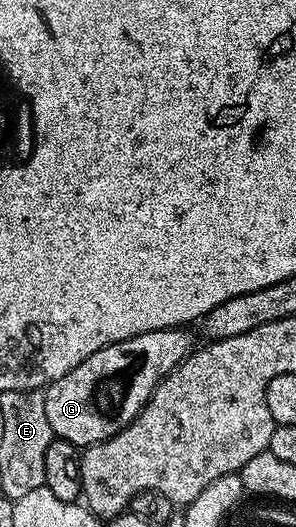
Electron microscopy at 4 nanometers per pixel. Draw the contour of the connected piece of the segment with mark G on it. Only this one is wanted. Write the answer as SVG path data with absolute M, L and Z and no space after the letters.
M192 329L152 330L131 340L99 348L79 368L44 387L48 423L54 435L78 448L94 446L115 436L139 416L155 388L195 349Z

